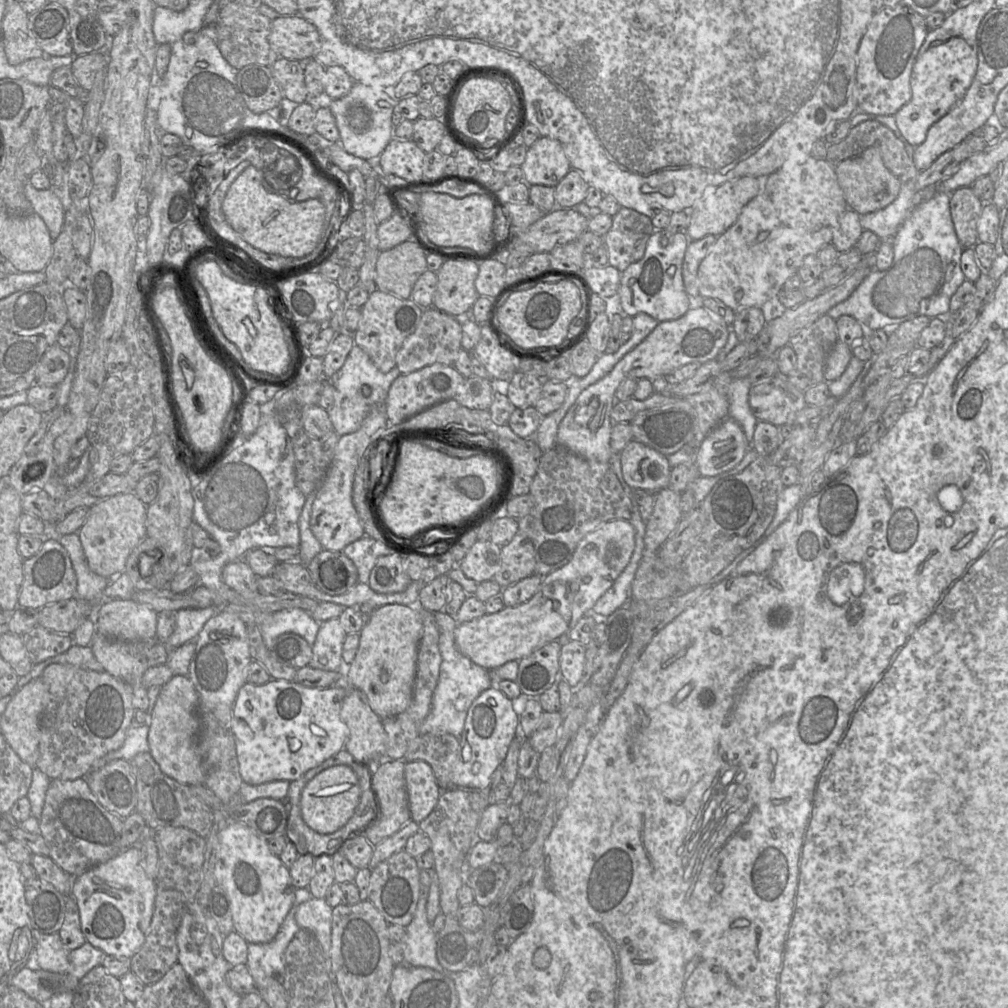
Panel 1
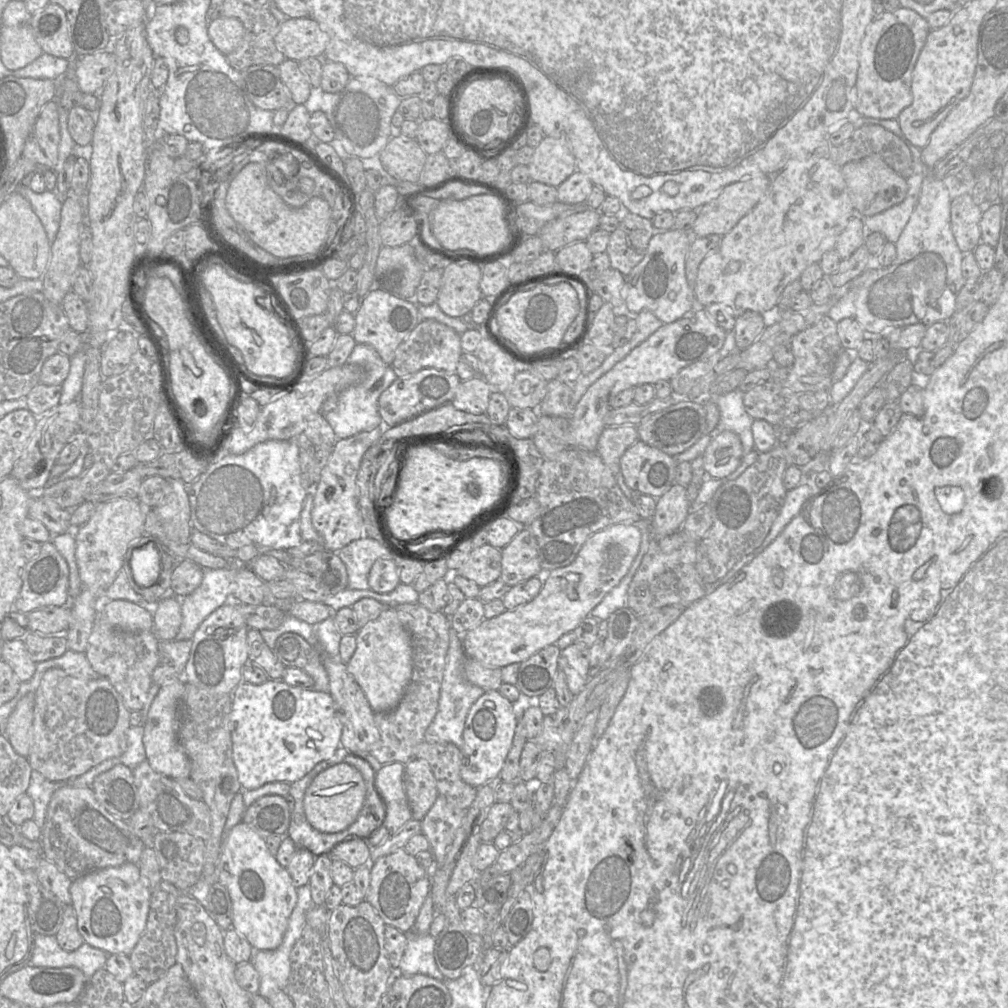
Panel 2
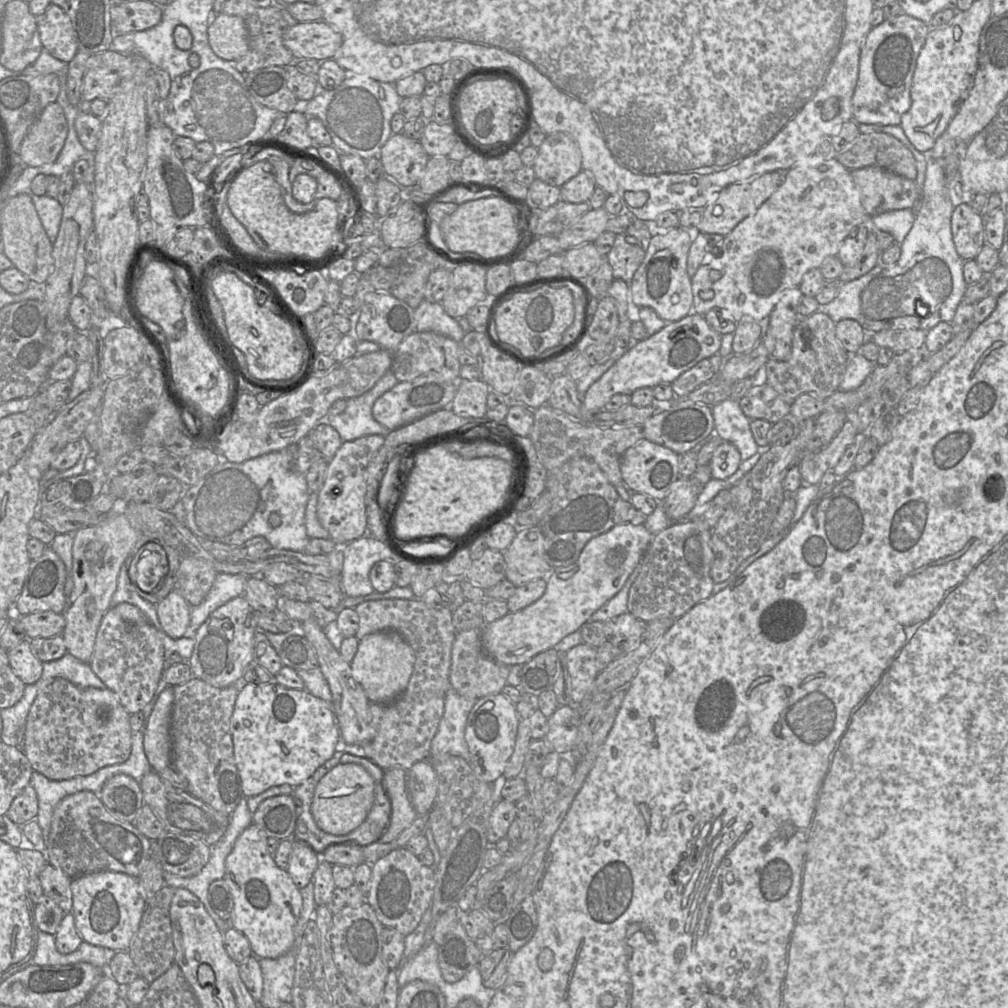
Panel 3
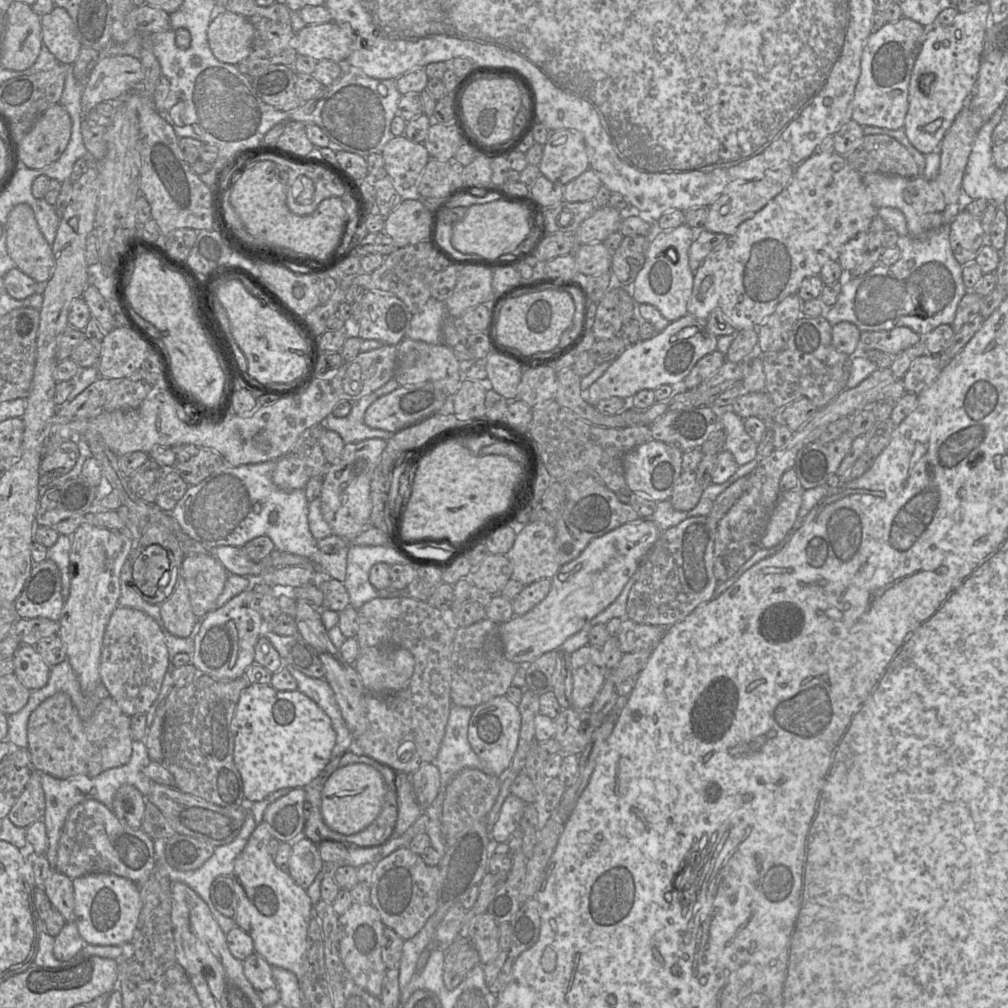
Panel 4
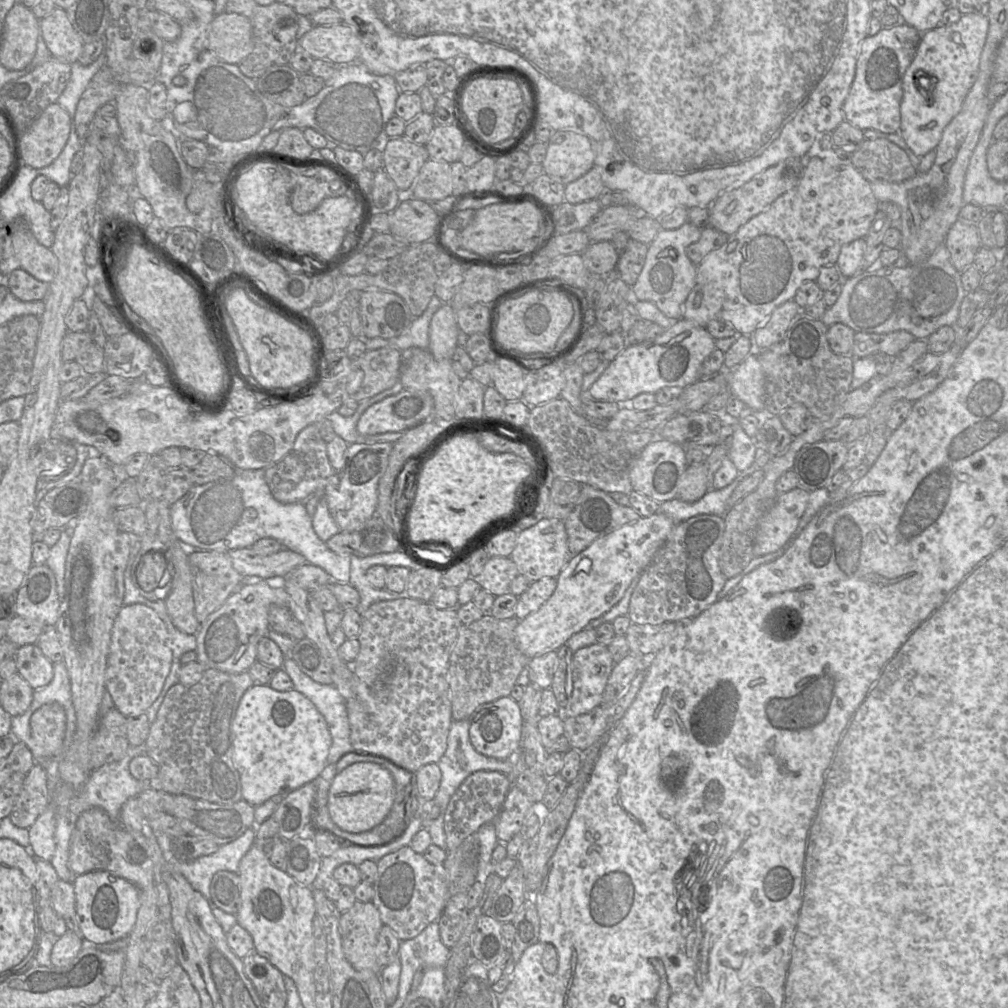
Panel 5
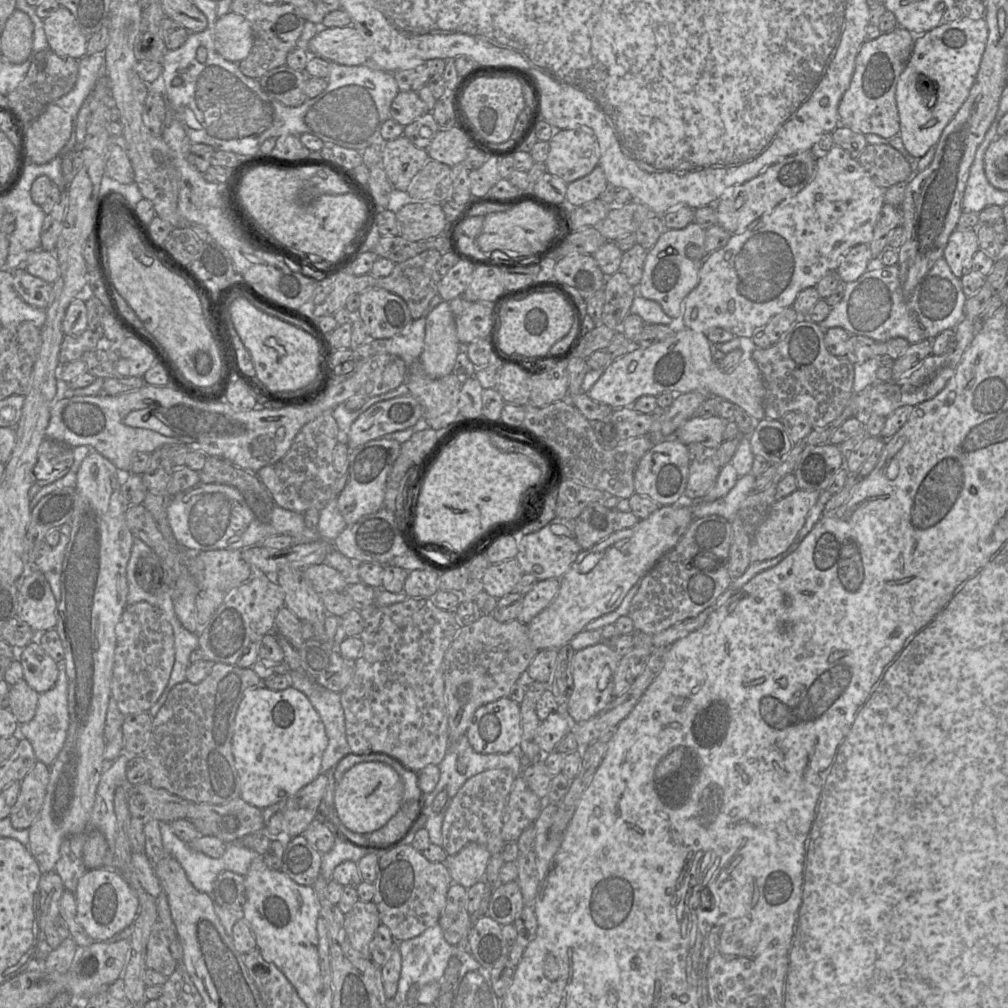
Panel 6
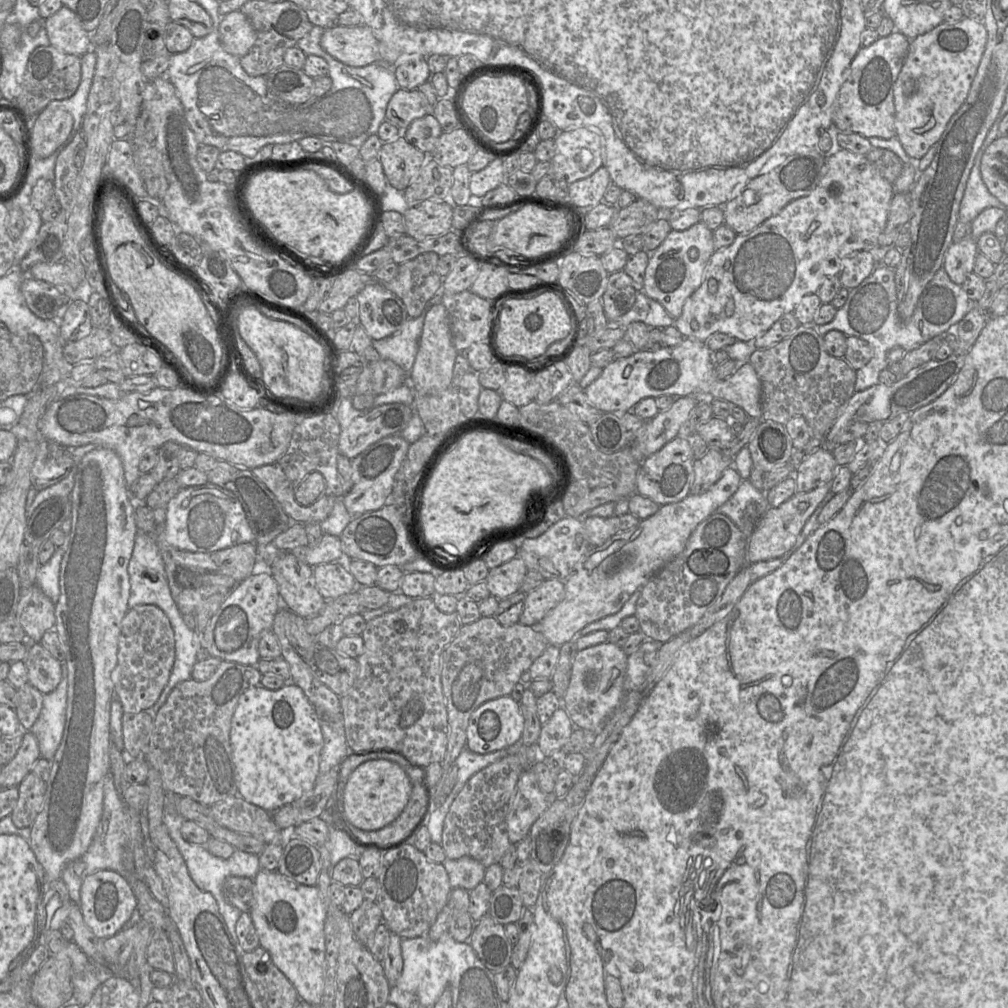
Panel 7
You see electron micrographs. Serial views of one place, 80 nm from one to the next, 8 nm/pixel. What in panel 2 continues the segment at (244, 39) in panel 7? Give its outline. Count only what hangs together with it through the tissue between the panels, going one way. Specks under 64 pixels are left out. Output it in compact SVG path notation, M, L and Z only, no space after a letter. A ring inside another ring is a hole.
M219 16L209 22L208 34L216 48L224 55L228 55L240 45L244 27L237 18Z

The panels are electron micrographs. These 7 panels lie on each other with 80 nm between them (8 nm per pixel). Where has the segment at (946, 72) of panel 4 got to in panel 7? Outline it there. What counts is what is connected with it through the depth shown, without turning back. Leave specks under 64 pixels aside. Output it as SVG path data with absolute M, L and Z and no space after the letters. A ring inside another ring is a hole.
M965 16L956 23L942 22L910 41L907 57L893 89L896 137L908 156L920 160L939 141L949 120L968 96L986 43L987 29L984 23Z

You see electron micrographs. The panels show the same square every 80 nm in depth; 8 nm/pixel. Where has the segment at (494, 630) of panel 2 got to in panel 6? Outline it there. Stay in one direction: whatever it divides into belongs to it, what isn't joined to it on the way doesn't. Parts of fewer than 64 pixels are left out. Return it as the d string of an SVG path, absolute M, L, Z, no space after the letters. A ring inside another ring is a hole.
M660 506L633 527L613 532L591 548L582 549L559 579L559 590L552 602L527 624L536 649L559 649L588 623L614 611L633 585L678 543L693 520L689 506Z

